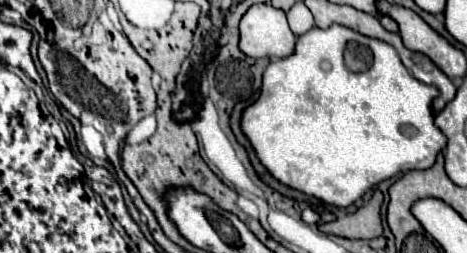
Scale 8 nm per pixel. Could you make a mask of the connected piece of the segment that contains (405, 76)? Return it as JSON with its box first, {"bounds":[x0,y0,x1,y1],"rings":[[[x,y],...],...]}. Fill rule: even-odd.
{"bounds":[240,24,446,208],"rings":[[[332,24],[328,28],[312,28],[308,30],[306,34],[298,36],[296,38],[296,48],[290,56],[286,58],[280,58],[280,60],[272,60],[266,70],[264,70],[264,76],[262,76],[262,92],[258,96],[258,100],[254,104],[250,104],[248,108],[242,110],[242,118],[240,118],[240,128],[244,132],[244,136],[250,140],[258,160],[266,166],[266,170],[282,184],[298,190],[298,192],[304,192],[308,196],[314,196],[330,206],[338,206],[338,208],[346,208],[350,204],[354,204],[368,188],[376,186],[378,182],[382,180],[388,180],[400,172],[408,172],[408,170],[426,170],[434,164],[438,152],[446,146],[446,138],[444,134],[434,126],[434,114],[432,114],[432,100],[436,98],[438,90],[434,86],[428,86],[420,80],[416,80],[408,70],[406,66],[402,64],[398,52],[382,42],[382,40],[376,40],[376,38],[368,38],[368,36],[362,36],[342,24]],[[350,44],[356,44],[358,46],[358,52],[362,52],[362,48],[366,48],[366,52],[374,52],[374,62],[370,58],[366,58],[366,70],[360,70],[360,72],[352,72],[348,66],[346,66],[346,60],[344,60],[344,52],[346,52],[346,46]],[[324,64],[330,64],[330,68],[326,70]]]}

